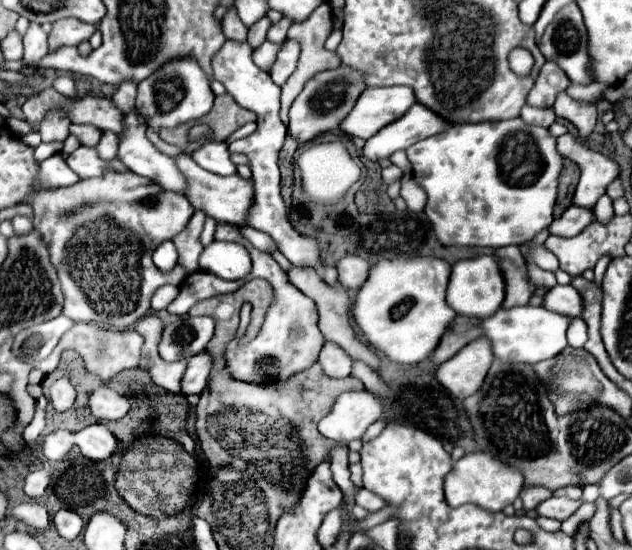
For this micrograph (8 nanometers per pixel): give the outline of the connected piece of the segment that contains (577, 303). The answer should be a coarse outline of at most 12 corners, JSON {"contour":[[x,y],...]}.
{"contour":[[559,286],[545,292],[543,306],[565,316],[583,310],[573,286]]}

